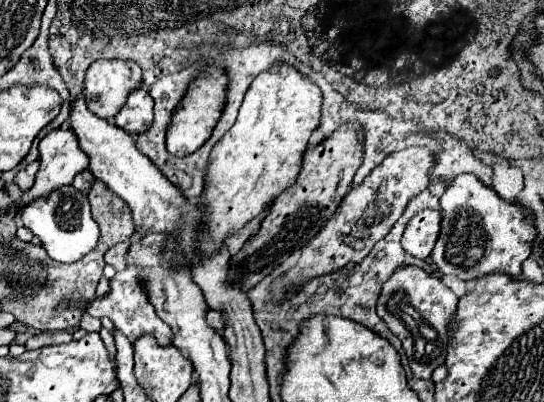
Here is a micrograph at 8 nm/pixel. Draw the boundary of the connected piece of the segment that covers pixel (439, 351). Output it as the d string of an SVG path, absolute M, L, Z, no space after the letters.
M401 266L383 284L377 314L401 340L415 378L431 380L433 370L445 362L447 324L455 314L457 300L459 298L439 278L427 274L419 266Z

